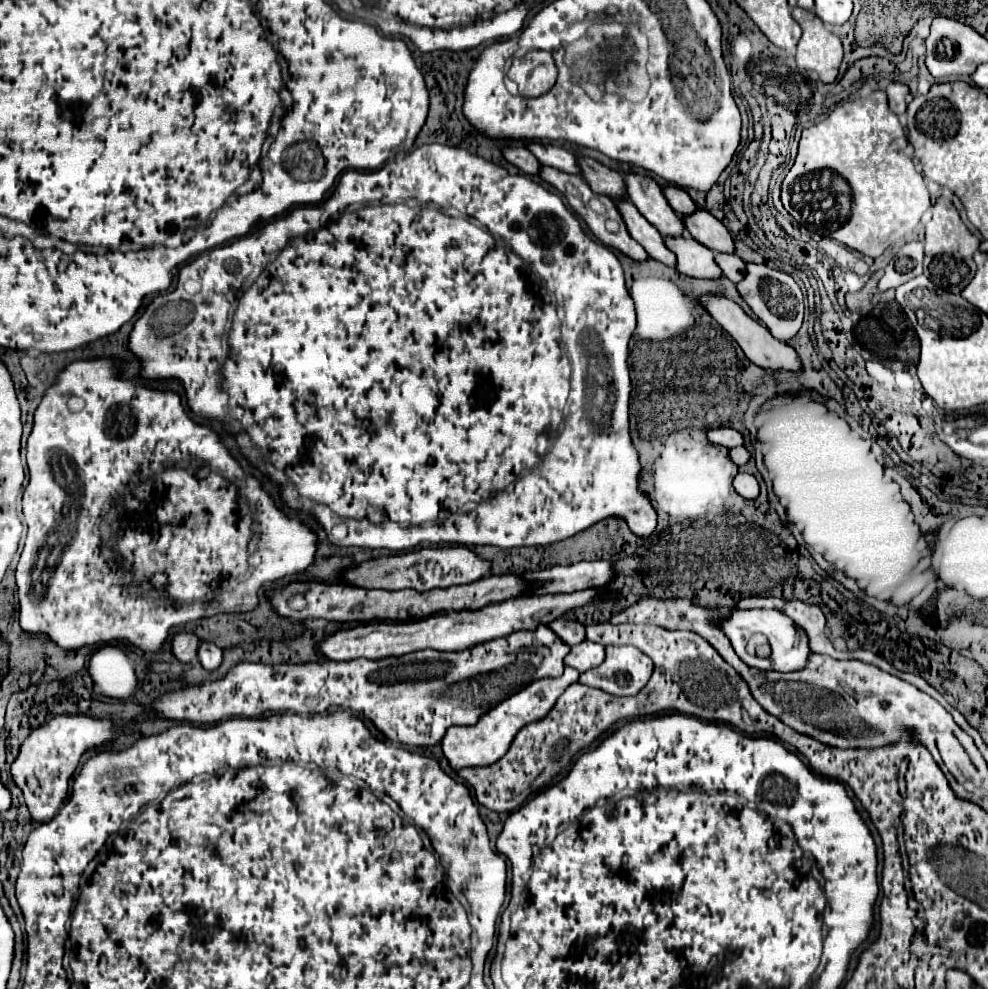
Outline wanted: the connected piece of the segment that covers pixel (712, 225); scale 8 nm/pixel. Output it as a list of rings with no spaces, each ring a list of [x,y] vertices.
[[[697,210],[691,216],[683,216],[685,228],[687,232],[701,242],[703,246],[707,246],[713,252],[725,252],[725,254],[735,254],[735,242],[731,232],[723,226],[723,222],[719,222],[715,216],[711,216],[705,210]]]

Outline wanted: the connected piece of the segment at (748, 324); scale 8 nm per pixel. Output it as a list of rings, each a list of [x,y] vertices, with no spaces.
[[[701,296],[699,300],[707,308],[707,312],[733,336],[733,340],[741,346],[741,350],[745,352],[745,356],[753,364],[757,364],[765,370],[787,370],[787,372],[801,372],[803,370],[799,354],[787,342],[781,342],[781,340],[773,338],[771,332],[761,322],[749,318],[733,300],[727,300],[723,296]]]

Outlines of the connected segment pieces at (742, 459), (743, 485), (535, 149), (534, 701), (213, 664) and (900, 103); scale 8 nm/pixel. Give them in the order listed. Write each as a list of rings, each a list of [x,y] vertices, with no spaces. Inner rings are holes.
[[[741,446],[741,448],[733,448],[733,450],[729,452],[729,456],[731,456],[731,460],[733,460],[737,466],[745,466],[745,464],[749,462],[749,458],[751,458],[751,452],[749,452],[745,446]]]
[[[737,474],[733,480],[733,488],[739,496],[747,500],[755,500],[759,496],[759,482],[751,474]]]
[[[529,144],[529,150],[537,156],[537,160],[543,166],[551,166],[551,168],[557,168],[557,170],[569,172],[569,174],[581,174],[581,168],[579,168],[579,162],[577,162],[575,154],[571,154],[569,150],[565,150],[561,146]]]
[[[565,668],[563,676],[559,678],[543,678],[535,680],[517,694],[505,698],[499,702],[493,710],[485,712],[475,726],[451,726],[445,732],[445,738],[441,740],[441,748],[445,758],[449,760],[453,770],[465,768],[465,766],[489,766],[497,762],[511,746],[515,734],[527,726],[529,722],[537,722],[549,714],[549,710],[555,706],[557,698],[565,692],[567,686],[575,684],[579,680],[579,672],[573,668]]]
[[[201,642],[199,646],[199,660],[207,672],[213,672],[221,666],[221,654],[223,654],[221,648],[211,642]]]
[[[893,82],[893,84],[887,86],[889,108],[891,108],[895,114],[899,114],[899,116],[907,110],[907,102],[905,102],[907,94],[909,94],[909,88],[907,88],[905,84],[901,84],[901,82]]]

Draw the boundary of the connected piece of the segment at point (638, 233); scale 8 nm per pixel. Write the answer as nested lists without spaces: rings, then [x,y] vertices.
[[[619,200],[617,208],[625,220],[625,224],[629,226],[629,234],[647,250],[647,254],[659,262],[663,262],[665,266],[675,268],[677,260],[673,258],[673,252],[665,246],[665,238],[661,236],[661,232],[649,224],[641,212],[633,206],[633,202],[629,200]]]

